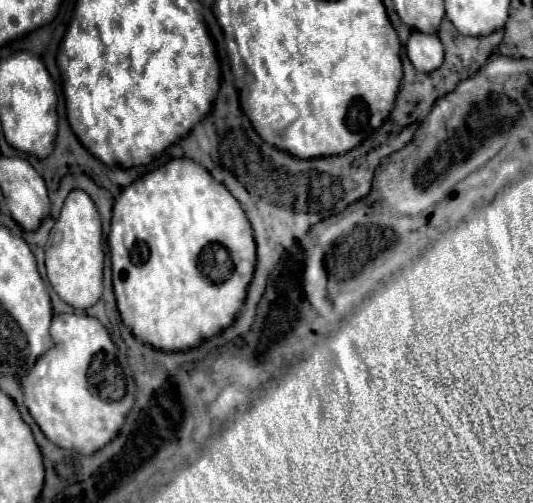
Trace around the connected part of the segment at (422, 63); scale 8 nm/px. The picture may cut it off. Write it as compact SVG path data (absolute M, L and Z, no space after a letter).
M414 30L406 44L406 54L418 72L432 72L444 62L444 46L436 34Z

